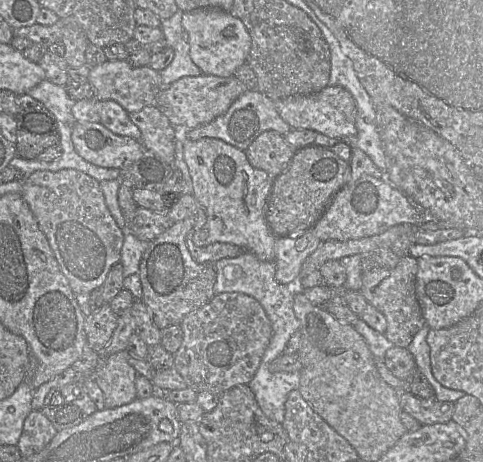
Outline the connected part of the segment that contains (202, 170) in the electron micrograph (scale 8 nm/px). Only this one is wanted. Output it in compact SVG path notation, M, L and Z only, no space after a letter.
M183 131L183 158L191 177L191 195L207 215L205 224L193 234L192 241L195 246L205 247L215 242L230 243L252 253L262 261L274 262L276 240L265 219L272 176L251 166L244 151L216 138L189 140L185 137L185 131Z

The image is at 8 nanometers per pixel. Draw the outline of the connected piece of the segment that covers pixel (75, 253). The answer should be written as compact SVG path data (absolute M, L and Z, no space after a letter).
M75 169L41 170L24 179L21 195L32 211L40 230L48 239L59 267L74 294L89 294L92 290L101 288L111 267L120 262L124 235L106 206L100 182Z

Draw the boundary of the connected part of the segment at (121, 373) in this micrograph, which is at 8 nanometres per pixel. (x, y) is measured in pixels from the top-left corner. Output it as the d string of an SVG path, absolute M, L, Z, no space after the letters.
M123 350L102 359L99 355L99 366L92 377L104 394L105 408L115 408L132 402L137 398L135 381L137 372L128 362L129 353Z

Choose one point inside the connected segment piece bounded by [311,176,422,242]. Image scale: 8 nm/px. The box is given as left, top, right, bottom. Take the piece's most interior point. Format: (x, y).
(370, 206)

